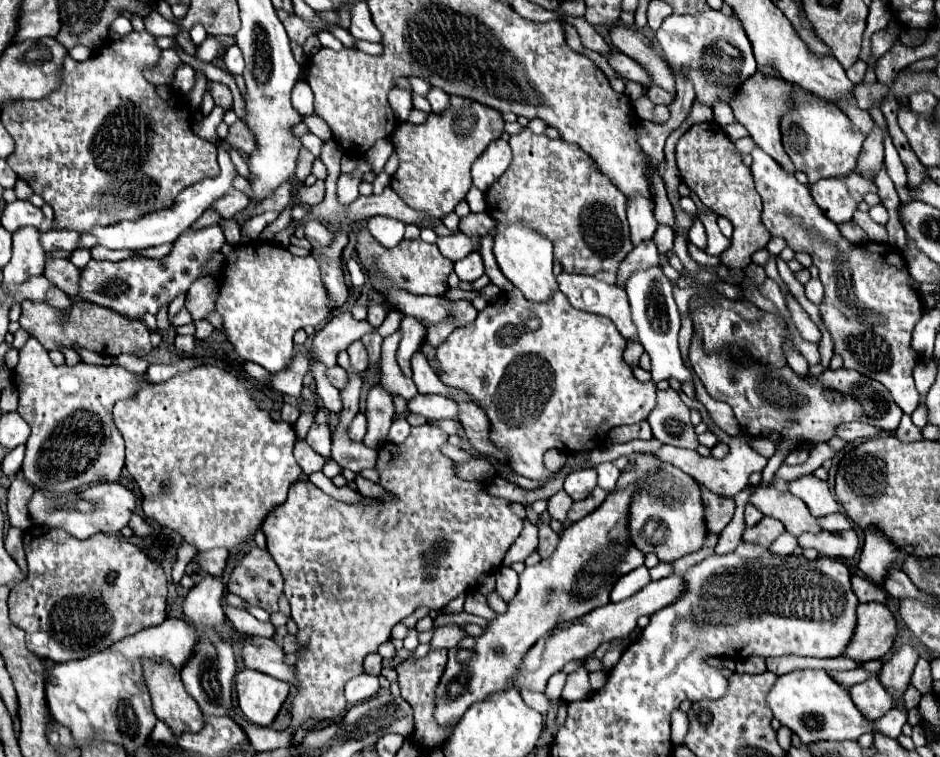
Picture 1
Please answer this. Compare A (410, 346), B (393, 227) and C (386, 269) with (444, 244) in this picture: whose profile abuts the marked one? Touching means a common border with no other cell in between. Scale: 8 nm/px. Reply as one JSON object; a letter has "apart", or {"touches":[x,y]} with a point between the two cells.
{"A":"apart","B":"apart","C":{"touches":[442,254]}}

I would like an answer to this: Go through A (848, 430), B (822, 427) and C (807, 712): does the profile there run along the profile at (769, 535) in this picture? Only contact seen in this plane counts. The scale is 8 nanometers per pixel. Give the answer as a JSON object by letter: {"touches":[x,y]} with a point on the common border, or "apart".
{"A":"apart","B":"apart","C":"apart"}

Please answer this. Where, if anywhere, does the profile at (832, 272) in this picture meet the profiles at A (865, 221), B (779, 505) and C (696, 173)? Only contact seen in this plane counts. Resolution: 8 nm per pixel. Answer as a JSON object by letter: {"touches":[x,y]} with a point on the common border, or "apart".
{"A":{"touches":[877,242]},"B":"apart","C":{"touches":[761,202]}}

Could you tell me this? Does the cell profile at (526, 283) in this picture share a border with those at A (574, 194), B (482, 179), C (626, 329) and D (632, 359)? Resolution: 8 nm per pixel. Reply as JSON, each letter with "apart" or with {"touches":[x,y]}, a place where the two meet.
{"A":{"touches":[532,230]},"B":"apart","C":{"touches":[556,282]},"D":"apart"}

